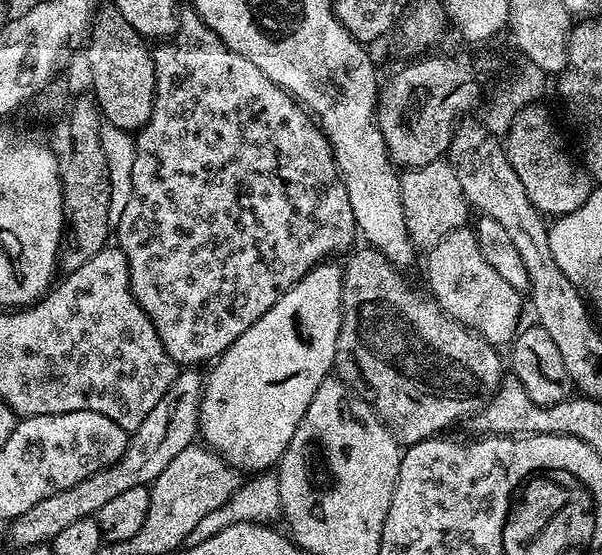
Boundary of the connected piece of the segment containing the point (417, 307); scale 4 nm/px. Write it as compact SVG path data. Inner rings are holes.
M361 247L358 253L350 252L348 254L349 262L344 262L341 278L343 279L343 295L341 296L341 330L339 331L339 339L337 340L337 360L335 362L336 376L340 377L346 383L354 383L358 381L365 390L363 396L366 401L372 405L376 411L378 418L384 421L385 426L393 432L393 438L397 440L397 444L402 447L408 447L426 441L429 437L436 437L447 425L453 424L460 417L465 419L472 418L473 414L483 409L487 402L497 394L497 388L501 386L503 380L503 372L501 373L501 361L503 365L503 357L501 357L496 348L484 341L478 333L471 329L466 329L460 325L455 319L448 317L442 311L440 305L433 300L432 296L420 293L419 290L413 289L411 282L405 278L406 274L398 269L396 265L391 264L387 258L382 255L378 249L372 247Z

